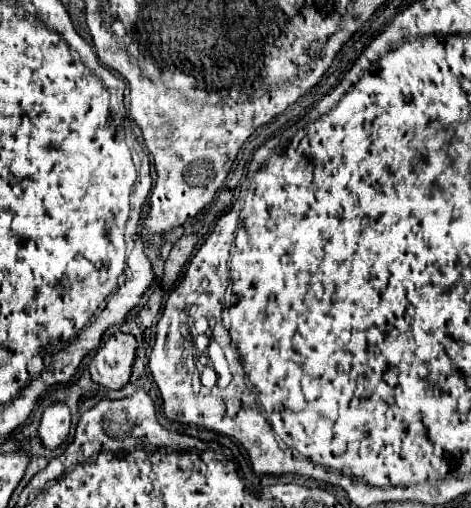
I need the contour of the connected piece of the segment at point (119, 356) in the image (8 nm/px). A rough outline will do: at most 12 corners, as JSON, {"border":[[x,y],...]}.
{"border":[[115,331],[89,363],[113,391],[131,379],[137,339]]}

